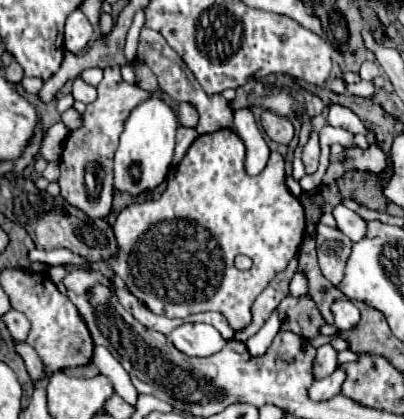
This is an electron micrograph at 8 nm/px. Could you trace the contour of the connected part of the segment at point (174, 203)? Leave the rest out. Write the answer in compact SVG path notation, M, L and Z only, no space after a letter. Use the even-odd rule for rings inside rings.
M232 129L200 135L178 163L174 177L168 179L158 199L130 203L120 211L114 225L118 253L108 259L108 265L126 283L128 291L152 313L188 317L192 313L218 311L234 331L240 331L252 321L250 307L254 299L294 257L304 237L304 209L286 189L284 159L280 153L272 153L264 171L250 177L244 171L244 155L244 143ZM236 255L248 255L254 261L252 269L238 271L234 267Z

